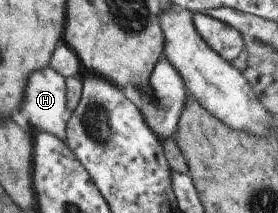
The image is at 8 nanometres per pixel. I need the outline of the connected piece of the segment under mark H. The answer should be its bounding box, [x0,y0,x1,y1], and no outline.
[22,66,68,143]

